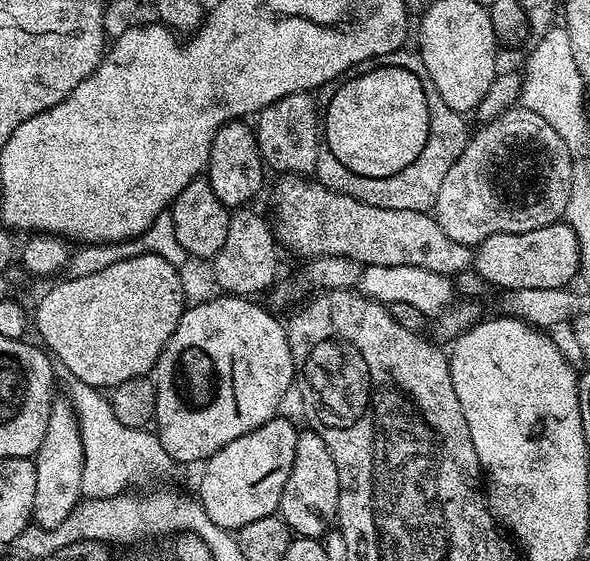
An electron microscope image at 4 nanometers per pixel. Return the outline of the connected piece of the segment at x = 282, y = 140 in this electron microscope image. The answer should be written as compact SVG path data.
M295 92L258 113L254 131L260 156L276 174L312 174L315 170L318 148L322 143L322 120L312 98L307 92Z

